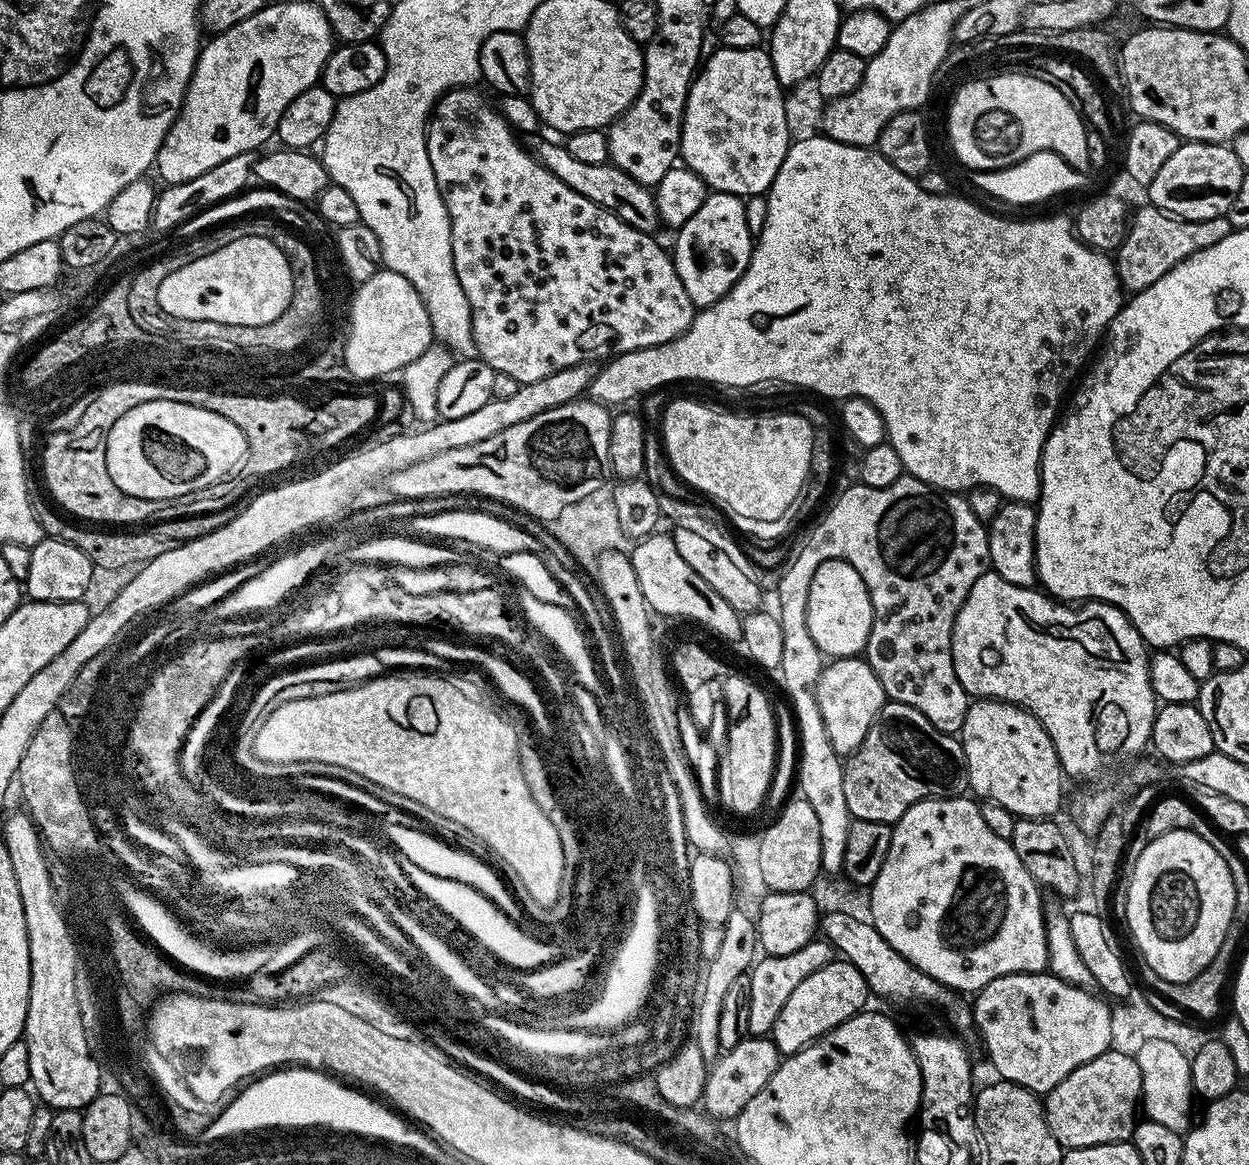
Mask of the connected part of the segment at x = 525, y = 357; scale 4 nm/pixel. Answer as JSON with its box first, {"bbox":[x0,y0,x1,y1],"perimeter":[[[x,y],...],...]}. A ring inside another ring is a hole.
{"bbox":[428,86,694,384],"perimeter":[[[461,86],[452,89],[451,92],[445,92],[436,103],[434,111],[431,113],[428,122],[428,153],[430,154],[430,166],[434,170],[434,178],[438,182],[438,190],[444,199],[444,205],[448,211],[450,218],[450,230],[452,231],[452,257],[454,258],[454,270],[458,274],[458,282],[462,282],[462,290],[466,290],[466,298],[470,302],[470,310],[472,311],[472,333],[474,334],[474,342],[476,343],[476,351],[479,359],[492,367],[493,372],[501,372],[502,374],[510,374],[510,378],[518,378],[520,384],[529,384],[530,382],[538,382],[538,378],[546,378],[550,374],[554,374],[558,370],[562,370],[566,366],[574,366],[575,364],[586,364],[589,362],[604,362],[614,356],[620,356],[623,352],[633,352],[634,350],[642,350],[650,346],[658,346],[670,342],[674,338],[678,338],[683,332],[692,325],[692,317],[694,315],[694,305],[690,302],[690,294],[686,294],[686,286],[682,286],[682,278],[678,278],[678,270],[676,264],[672,261],[671,255],[655,239],[655,235],[647,232],[639,232],[634,230],[634,226],[630,226],[626,222],[622,222],[612,212],[606,211],[602,206],[598,206],[594,202],[590,202],[590,198],[582,198],[582,194],[578,194],[574,190],[570,190],[570,186],[566,186],[566,182],[562,182],[554,174],[550,174],[550,170],[546,170],[546,166],[542,166],[540,161],[528,151],[523,143],[520,144],[517,133],[508,125],[503,115],[483,96],[477,89],[472,86]]]}

